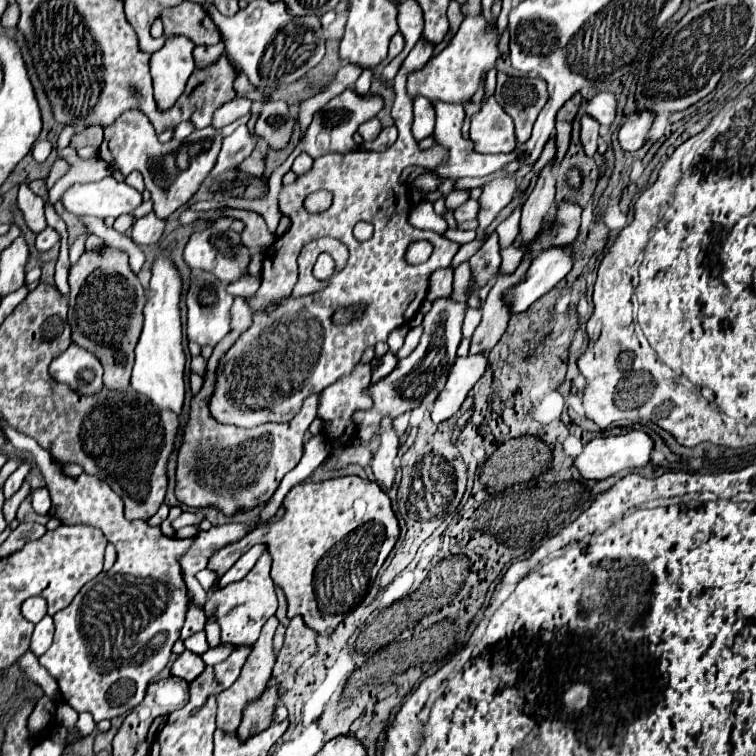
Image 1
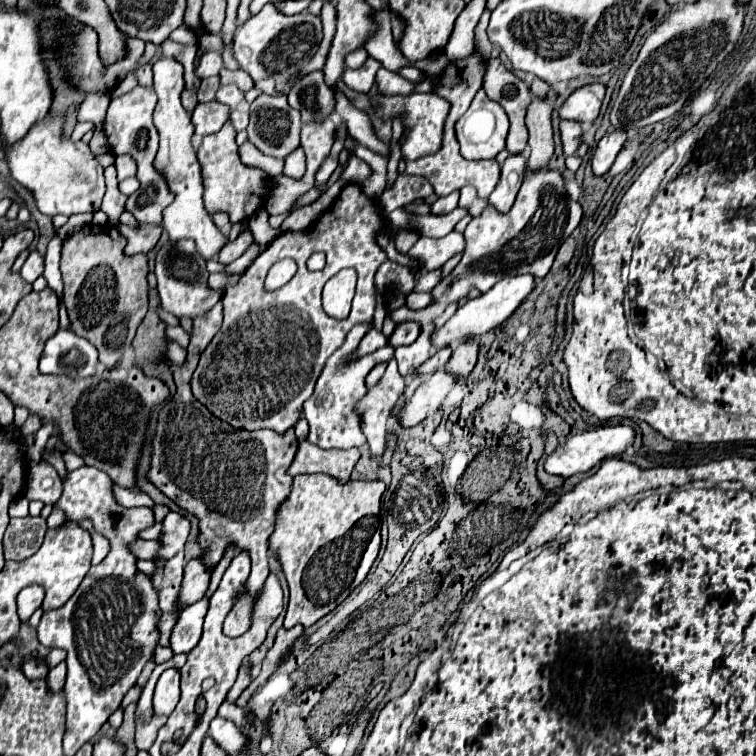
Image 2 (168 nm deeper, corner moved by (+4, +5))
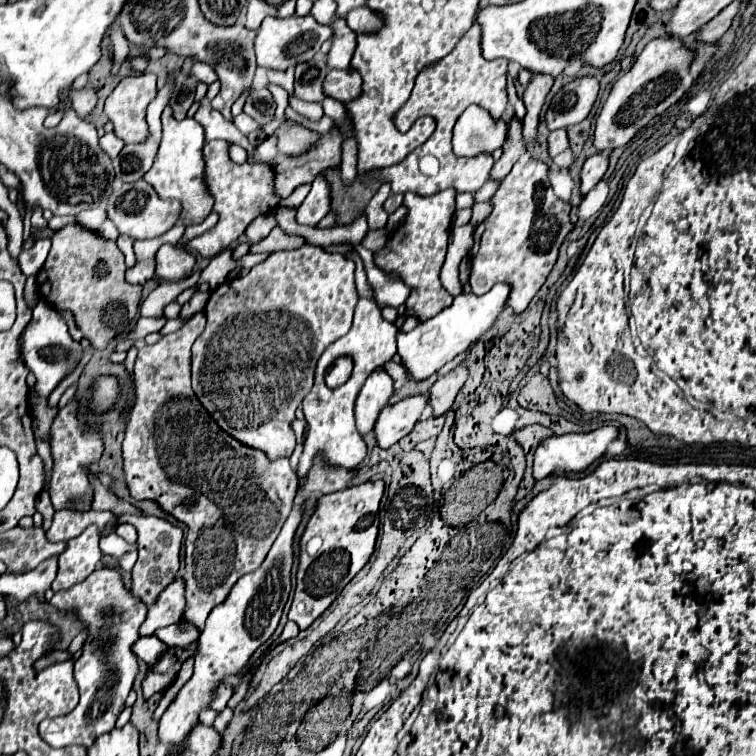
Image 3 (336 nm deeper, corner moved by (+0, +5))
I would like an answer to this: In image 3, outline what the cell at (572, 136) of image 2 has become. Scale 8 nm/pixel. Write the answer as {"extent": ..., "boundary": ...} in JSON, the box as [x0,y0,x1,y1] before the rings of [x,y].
{"extent":[548,128,570,156],"boundary":[[[564,128],[562,130],[554,130],[548,136],[548,152],[550,152],[550,156],[562,154],[568,146],[570,146],[570,142],[568,142],[568,134],[566,134]]]}

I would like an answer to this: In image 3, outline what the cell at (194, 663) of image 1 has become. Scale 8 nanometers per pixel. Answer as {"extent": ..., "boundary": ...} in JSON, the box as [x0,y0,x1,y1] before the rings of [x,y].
{"extent":[132,636,168,664],"boundary":[[[144,636],[136,642],[136,646],[132,650],[136,650],[136,656],[140,660],[144,660],[146,664],[152,664],[152,662],[158,662],[160,656],[164,656],[168,646],[164,642],[160,642],[156,636]]]}

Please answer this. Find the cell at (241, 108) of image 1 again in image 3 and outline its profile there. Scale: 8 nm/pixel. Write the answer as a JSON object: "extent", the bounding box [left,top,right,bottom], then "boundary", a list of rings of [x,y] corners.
{"extent":[194,102,255,154],"boundary":[[[208,102],[202,104],[198,108],[198,112],[194,114],[194,118],[204,126],[206,132],[206,140],[228,140],[232,144],[238,144],[244,148],[249,154],[252,154],[255,148],[249,143],[246,136],[242,136],[238,132],[236,126],[232,126],[232,122],[228,122],[218,110],[214,110]]]}

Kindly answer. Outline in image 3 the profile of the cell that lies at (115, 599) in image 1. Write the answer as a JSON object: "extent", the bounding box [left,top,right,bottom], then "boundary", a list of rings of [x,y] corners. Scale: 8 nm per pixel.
{"extent":[40,568,148,748],"boundary":[[[116,568],[94,570],[74,588],[56,592],[50,604],[64,614],[76,614],[88,636],[82,646],[82,656],[74,662],[74,680],[80,688],[80,702],[70,714],[44,720],[40,724],[40,736],[54,748],[70,744],[92,746],[98,736],[114,728],[118,714],[124,710],[124,700],[138,676],[138,656],[132,646],[140,638],[138,628],[146,620],[148,606],[124,586],[122,574]]]}

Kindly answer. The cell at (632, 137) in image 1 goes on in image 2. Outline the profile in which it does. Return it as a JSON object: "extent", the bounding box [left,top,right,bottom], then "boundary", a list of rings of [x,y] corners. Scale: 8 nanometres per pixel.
{"extent":[592,130,626,176],"boundary":[[[614,130],[612,134],[604,134],[604,138],[598,142],[596,152],[592,156],[592,170],[596,176],[602,176],[608,172],[614,158],[622,150],[624,142],[626,142],[626,132],[622,132],[622,130]]]}

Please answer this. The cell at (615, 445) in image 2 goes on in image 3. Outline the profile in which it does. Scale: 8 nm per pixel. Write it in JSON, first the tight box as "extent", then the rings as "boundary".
{"extent":[534,426,618,480],"boundary":[[[602,426],[602,428],[586,432],[586,434],[562,434],[562,436],[548,438],[536,448],[534,478],[542,480],[542,478],[552,476],[552,474],[578,474],[578,472],[584,472],[598,458],[604,456],[608,444],[614,438],[618,438],[618,428],[614,428],[614,426]]]}

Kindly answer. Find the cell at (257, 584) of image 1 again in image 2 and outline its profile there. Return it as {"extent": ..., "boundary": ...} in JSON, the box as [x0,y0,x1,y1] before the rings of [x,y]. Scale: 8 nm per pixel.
{"extent":[146,304,298,638],"boundary":[[[216,304],[204,318],[192,318],[192,332],[190,332],[190,344],[186,348],[188,356],[182,366],[176,366],[168,360],[168,366],[172,368],[172,376],[176,382],[176,394],[168,404],[164,404],[158,410],[158,422],[152,438],[152,456],[150,456],[150,470],[146,478],[170,500],[174,500],[182,510],[190,512],[198,518],[198,544],[202,548],[202,560],[204,566],[216,568],[222,560],[226,548],[234,544],[238,550],[246,550],[252,560],[252,572],[246,582],[245,593],[236,600],[232,612],[224,620],[224,634],[231,638],[244,634],[252,623],[252,606],[254,606],[256,594],[266,576],[268,576],[268,538],[276,524],[276,510],[280,508],[280,502],[288,498],[288,490],[292,488],[292,478],[286,474],[288,466],[292,464],[292,458],[298,448],[298,440],[294,436],[294,428],[290,428],[286,434],[276,434],[272,430],[236,430],[230,424],[218,420],[210,410],[200,404],[192,392],[190,392],[190,376],[198,364],[200,352],[210,344],[212,336],[220,330],[222,322],[222,306]]]}

